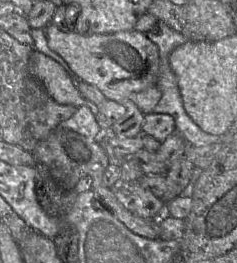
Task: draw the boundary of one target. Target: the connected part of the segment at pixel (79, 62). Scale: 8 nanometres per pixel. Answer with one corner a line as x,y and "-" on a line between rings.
53,23
44,28
44,33
48,47
66,61
75,77
96,86
107,99
115,100
126,108
126,113
114,123
110,133
118,137
143,134
145,114
130,99
130,95
156,85
160,69
159,49
145,33
130,30
82,35
73,30
62,31

